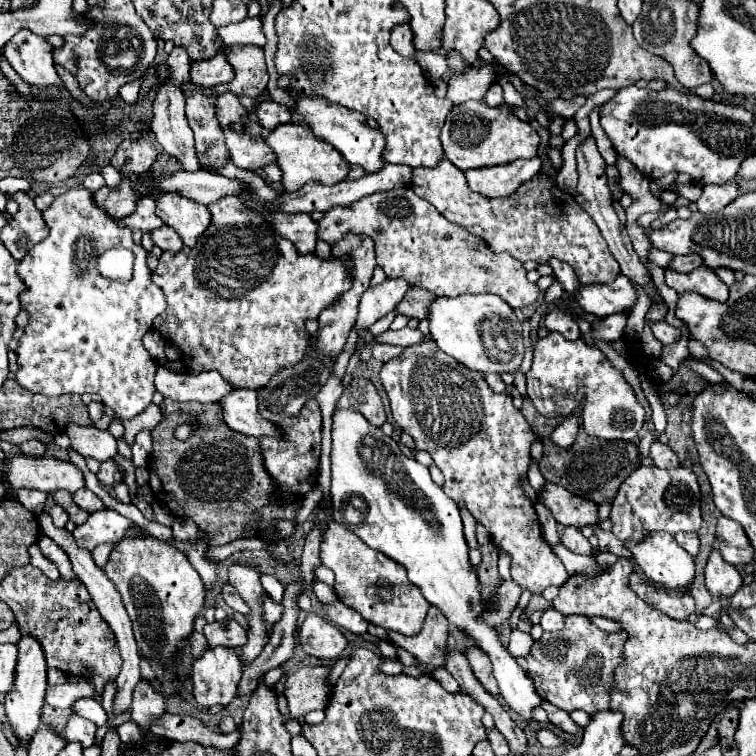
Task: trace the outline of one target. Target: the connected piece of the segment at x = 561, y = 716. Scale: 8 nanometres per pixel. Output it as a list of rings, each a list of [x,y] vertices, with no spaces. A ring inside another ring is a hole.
[[[542,702],[542,708],[546,710],[548,720],[550,720],[554,726],[558,726],[558,728],[562,728],[564,732],[570,732],[570,734],[582,734],[582,728],[578,728],[578,726],[570,720],[568,712],[560,710],[558,706],[552,706],[550,702]]]

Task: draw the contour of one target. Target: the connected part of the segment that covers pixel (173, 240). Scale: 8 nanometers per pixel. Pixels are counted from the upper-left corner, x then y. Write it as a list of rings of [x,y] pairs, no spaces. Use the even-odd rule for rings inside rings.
[[[162,226],[158,230],[152,232],[152,240],[156,246],[160,246],[162,250],[172,250],[172,252],[180,252],[182,250],[182,242],[180,236],[170,228],[170,226]]]

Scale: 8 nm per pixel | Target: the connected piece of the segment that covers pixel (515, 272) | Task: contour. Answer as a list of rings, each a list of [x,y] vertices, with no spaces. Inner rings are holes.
[[[412,188],[376,192],[376,194],[370,194],[362,200],[358,200],[356,204],[352,204],[348,208],[334,206],[332,210],[328,210],[324,214],[324,218],[320,220],[318,226],[320,226],[318,238],[326,240],[328,244],[338,242],[348,232],[368,234],[376,244],[376,262],[378,262],[378,266],[384,268],[386,276],[406,278],[406,282],[410,286],[422,286],[422,288],[434,292],[436,296],[458,298],[462,294],[488,292],[488,294],[500,296],[512,308],[524,308],[528,304],[534,304],[540,296],[538,286],[530,284],[526,280],[526,270],[522,268],[522,262],[516,262],[516,258],[512,258],[510,254],[492,254],[492,250],[488,250],[484,246],[484,242],[480,242],[480,238],[468,234],[462,226],[456,226],[456,224],[448,222],[440,212],[434,210],[432,204],[418,198],[412,192]]]

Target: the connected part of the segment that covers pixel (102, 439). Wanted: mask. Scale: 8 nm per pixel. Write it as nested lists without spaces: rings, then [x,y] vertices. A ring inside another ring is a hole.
[[[70,422],[64,432],[72,440],[72,448],[80,452],[82,456],[92,456],[98,462],[110,460],[116,456],[116,438],[110,434],[110,430],[100,430],[94,424],[80,426]]]

